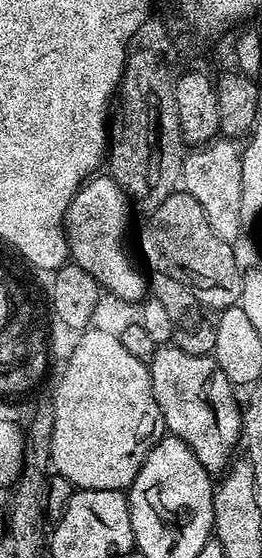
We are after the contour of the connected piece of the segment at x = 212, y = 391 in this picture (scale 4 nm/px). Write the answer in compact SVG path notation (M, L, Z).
M173 346L159 347L158 353L150 360L150 381L152 394L162 411L166 423L166 432L180 438L196 458L200 458L200 466L204 466L212 474L226 472L232 457L235 455L234 447L239 447L242 440L242 408L240 400L234 397L235 385L231 384L224 370L218 368L213 355L184 354L184 350Z

